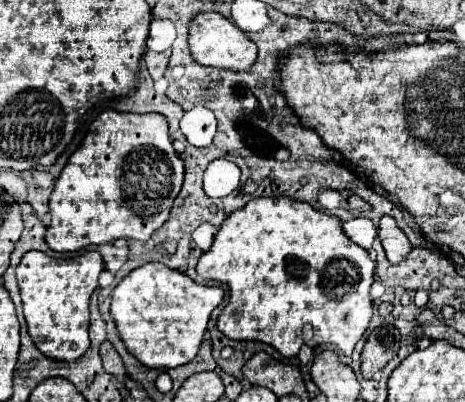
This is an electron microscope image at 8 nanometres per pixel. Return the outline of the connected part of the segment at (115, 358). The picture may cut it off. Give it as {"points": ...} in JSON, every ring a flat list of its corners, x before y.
{"points":[[103,342,101,344,101,358,103,358,103,368,113,374,113,376,125,376,125,366,117,354,117,350,113,348,111,342]]}

